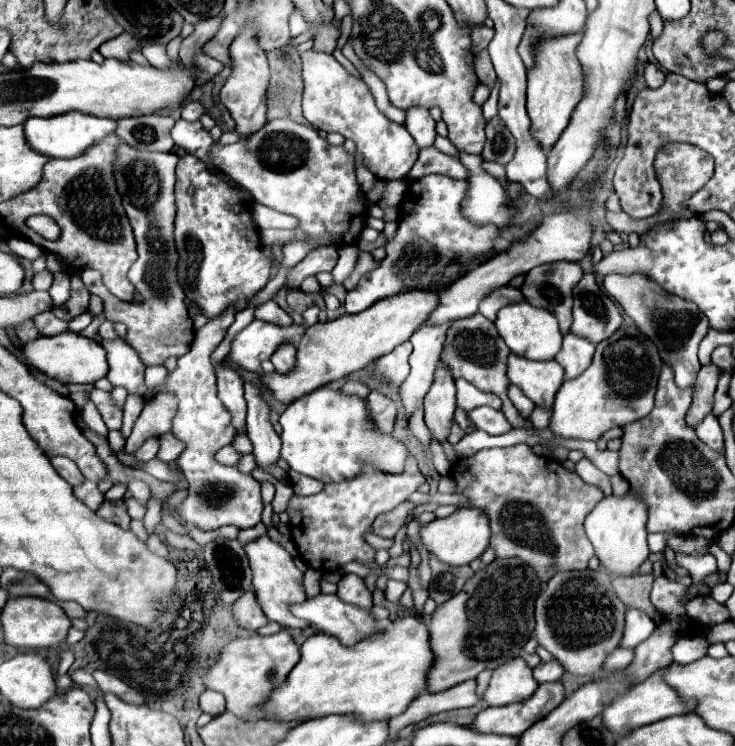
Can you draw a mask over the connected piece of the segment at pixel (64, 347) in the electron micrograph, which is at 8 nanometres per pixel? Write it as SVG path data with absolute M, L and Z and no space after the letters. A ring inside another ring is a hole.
M64 331L54 337L38 337L36 341L30 341L24 345L24 357L30 365L34 365L38 371L46 373L52 379L58 379L62 383L94 383L108 373L108 361L104 347L88 339L84 335Z

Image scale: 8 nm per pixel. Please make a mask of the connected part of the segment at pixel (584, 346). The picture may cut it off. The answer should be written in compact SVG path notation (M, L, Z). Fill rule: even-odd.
M568 333L564 337L560 353L556 355L556 361L564 367L566 379L574 379L590 365L592 357L594 357L594 345L588 343L588 339Z

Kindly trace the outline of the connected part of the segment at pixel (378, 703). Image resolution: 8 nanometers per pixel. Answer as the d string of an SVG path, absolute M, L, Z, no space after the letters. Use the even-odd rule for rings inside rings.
M404 615L394 619L386 629L378 631L376 635L370 635L366 639L360 639L352 647L344 647L336 637L326 633L316 633L308 637L302 647L302 659L300 663L290 671L288 681L278 687L268 703L260 707L268 713L272 719L282 721L296 721L296 719L318 719L324 715L344 715L354 713L358 719L364 721L376 721L376 719L392 719L394 715L400 715L412 699L416 699L420 693L426 691L428 683L428 671L434 667L434 653L430 647L430 633L426 623L422 623L416 615Z

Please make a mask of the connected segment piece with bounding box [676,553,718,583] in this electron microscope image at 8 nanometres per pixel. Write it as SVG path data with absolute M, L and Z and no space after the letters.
M710 553L702 555L702 557L676 557L676 561L678 561L678 565L686 567L692 573L692 579L696 583L702 583L702 579L706 575L712 575L712 573L718 571L716 557L710 555Z

